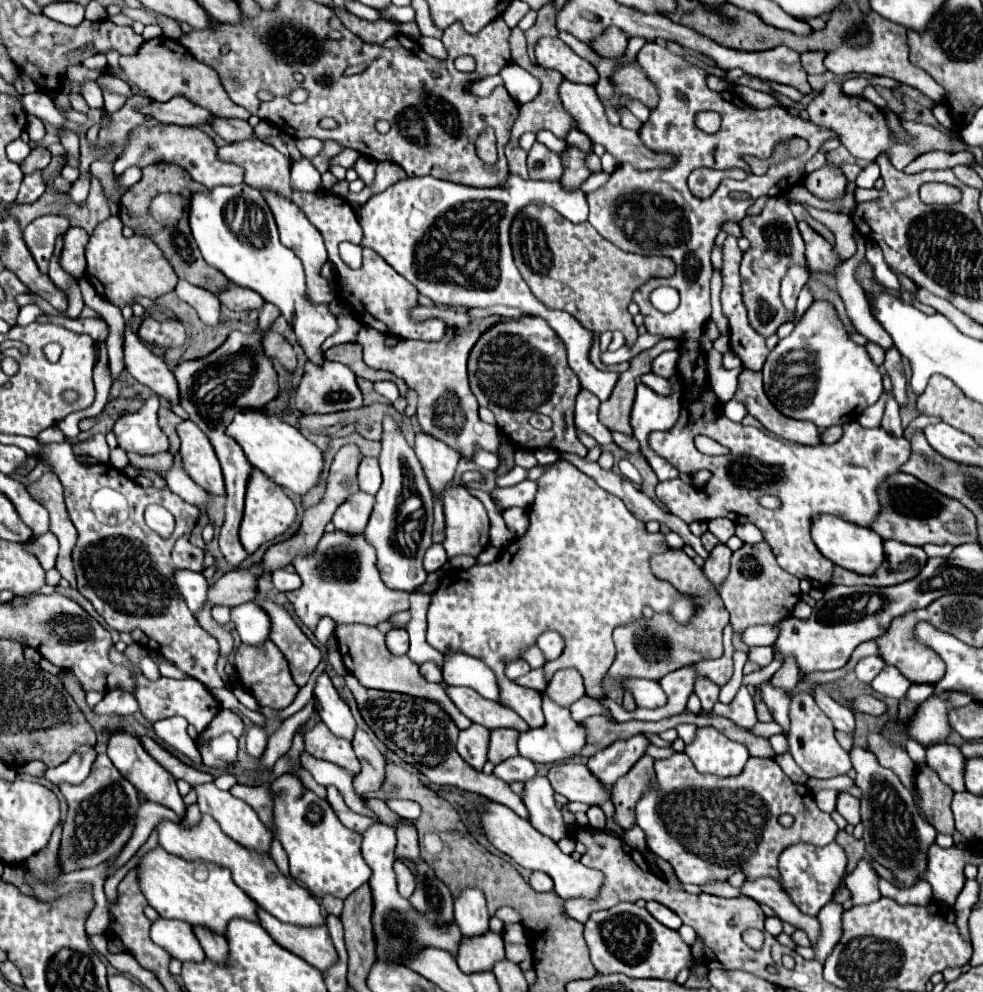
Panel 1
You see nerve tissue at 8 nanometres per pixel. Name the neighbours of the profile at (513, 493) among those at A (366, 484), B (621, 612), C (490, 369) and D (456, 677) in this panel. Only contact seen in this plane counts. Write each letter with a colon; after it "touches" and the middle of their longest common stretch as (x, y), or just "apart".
A: apart
B: touches (535, 496)
C: apart
D: apart

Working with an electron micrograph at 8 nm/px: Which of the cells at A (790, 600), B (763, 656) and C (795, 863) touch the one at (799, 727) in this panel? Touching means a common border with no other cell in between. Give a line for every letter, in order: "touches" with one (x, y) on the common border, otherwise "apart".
A: apart
B: apart
C: apart

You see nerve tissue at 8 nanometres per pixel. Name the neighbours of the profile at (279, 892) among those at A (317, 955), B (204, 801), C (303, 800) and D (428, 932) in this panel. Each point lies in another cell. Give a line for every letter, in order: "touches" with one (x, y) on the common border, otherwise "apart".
A: touches (287, 922)
B: touches (231, 838)
C: touches (310, 892)
D: apart

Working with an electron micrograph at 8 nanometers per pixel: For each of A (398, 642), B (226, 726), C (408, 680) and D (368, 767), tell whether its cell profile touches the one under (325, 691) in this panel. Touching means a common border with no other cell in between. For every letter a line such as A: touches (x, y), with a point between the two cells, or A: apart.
A: apart
B: apart
C: apart
D: touches (353, 735)

